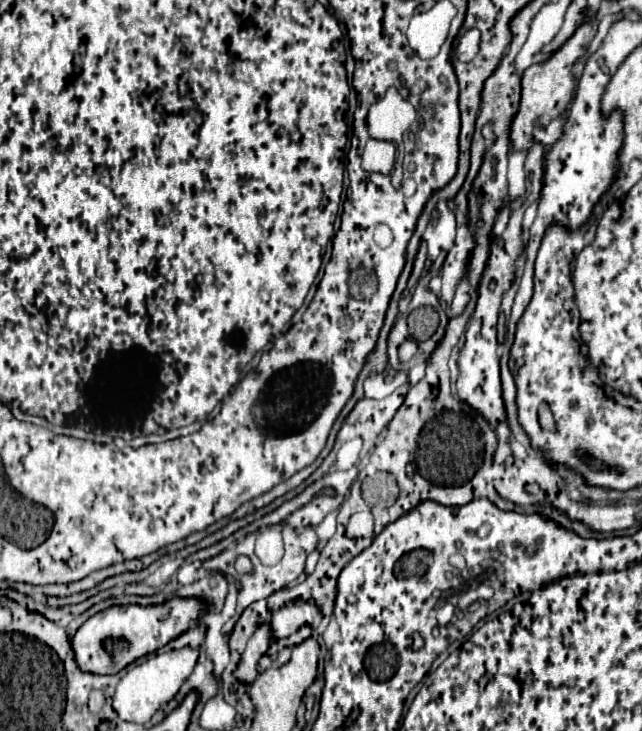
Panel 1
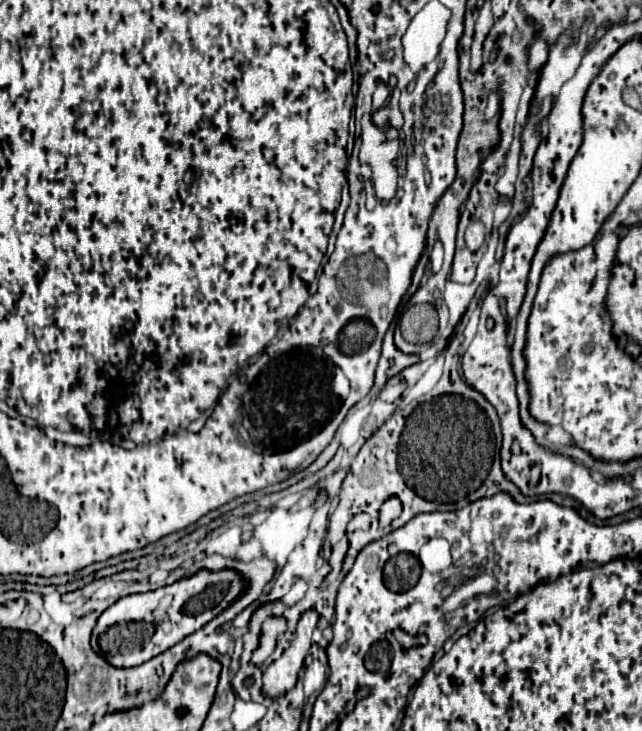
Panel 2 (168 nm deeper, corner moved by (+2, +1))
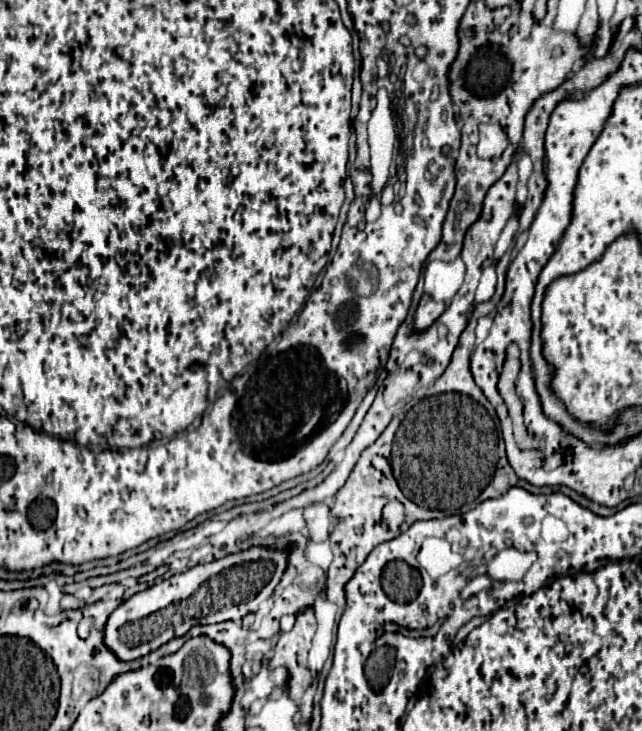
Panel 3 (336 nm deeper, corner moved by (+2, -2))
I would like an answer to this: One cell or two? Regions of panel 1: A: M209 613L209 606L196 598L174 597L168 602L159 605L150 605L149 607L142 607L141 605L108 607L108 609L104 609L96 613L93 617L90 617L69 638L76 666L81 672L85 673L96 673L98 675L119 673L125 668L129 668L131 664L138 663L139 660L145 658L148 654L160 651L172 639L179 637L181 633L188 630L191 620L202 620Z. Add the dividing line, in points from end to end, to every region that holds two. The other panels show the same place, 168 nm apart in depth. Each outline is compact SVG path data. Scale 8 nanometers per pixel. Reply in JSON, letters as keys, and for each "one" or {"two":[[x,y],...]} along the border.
{"A":"one"}

